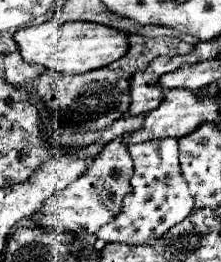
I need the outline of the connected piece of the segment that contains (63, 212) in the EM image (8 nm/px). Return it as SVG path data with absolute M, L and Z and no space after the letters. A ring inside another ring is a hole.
M122 139L110 141L90 163L88 171L80 175L74 183L70 183L62 193L50 195L42 207L30 215L30 221L38 227L56 227L56 229L70 229L80 235L96 233L104 223L112 221L114 215L122 207L122 197L130 191L130 175L132 175L132 159L122 143Z

